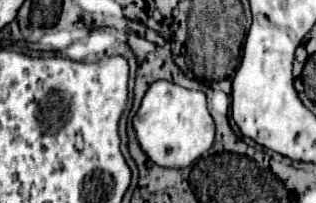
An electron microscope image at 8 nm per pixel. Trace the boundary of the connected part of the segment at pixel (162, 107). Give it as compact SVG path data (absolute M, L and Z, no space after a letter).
M155 81L147 89L133 125L141 149L153 163L161 167L189 167L215 143L215 123L207 109L207 95L203 91L185 89L171 81Z

